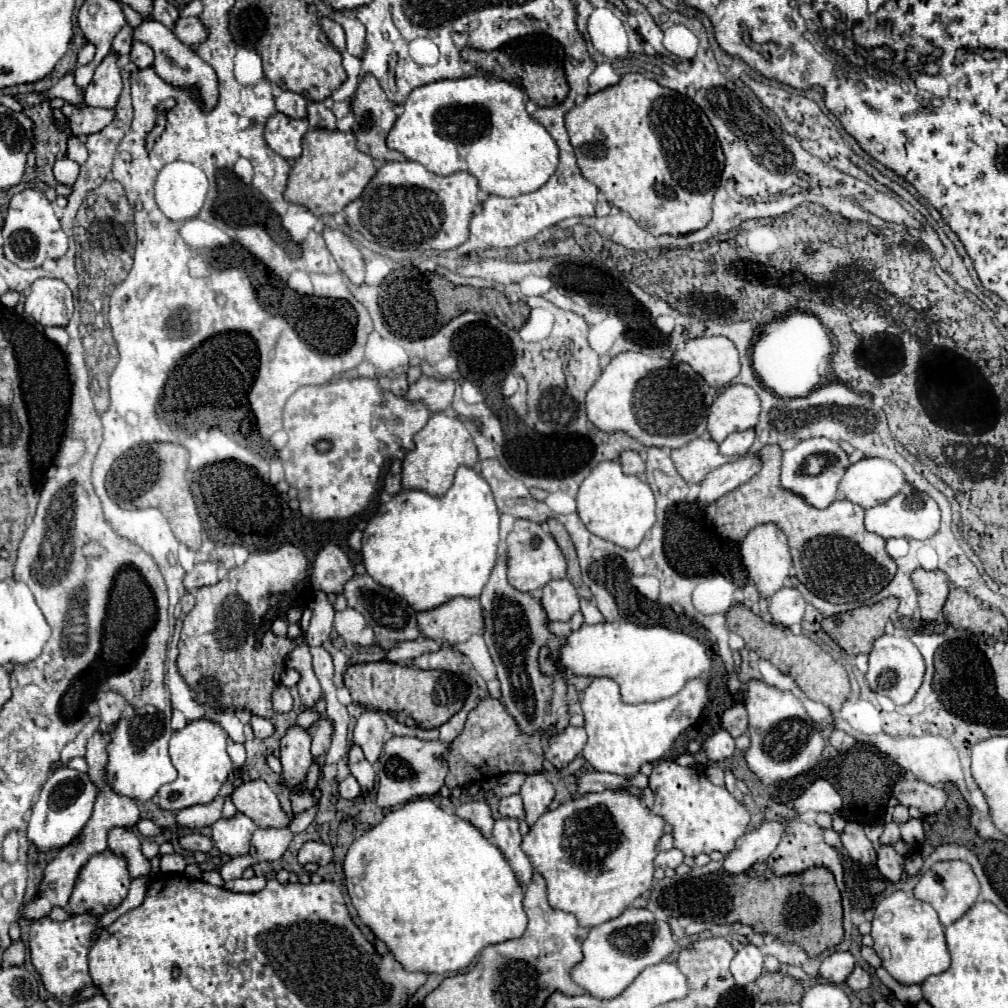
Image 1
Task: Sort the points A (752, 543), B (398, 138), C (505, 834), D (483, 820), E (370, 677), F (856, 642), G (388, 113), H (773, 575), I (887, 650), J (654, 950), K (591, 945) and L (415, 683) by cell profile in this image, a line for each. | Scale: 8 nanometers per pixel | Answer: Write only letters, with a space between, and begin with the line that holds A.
A H
B
C
D
E L
F
G
I
J K

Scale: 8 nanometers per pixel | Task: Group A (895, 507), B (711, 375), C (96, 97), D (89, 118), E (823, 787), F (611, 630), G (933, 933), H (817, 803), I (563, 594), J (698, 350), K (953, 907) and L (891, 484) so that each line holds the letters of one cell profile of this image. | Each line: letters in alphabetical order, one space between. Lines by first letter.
A
B J
C
D
E H
F
G
I
K
L

